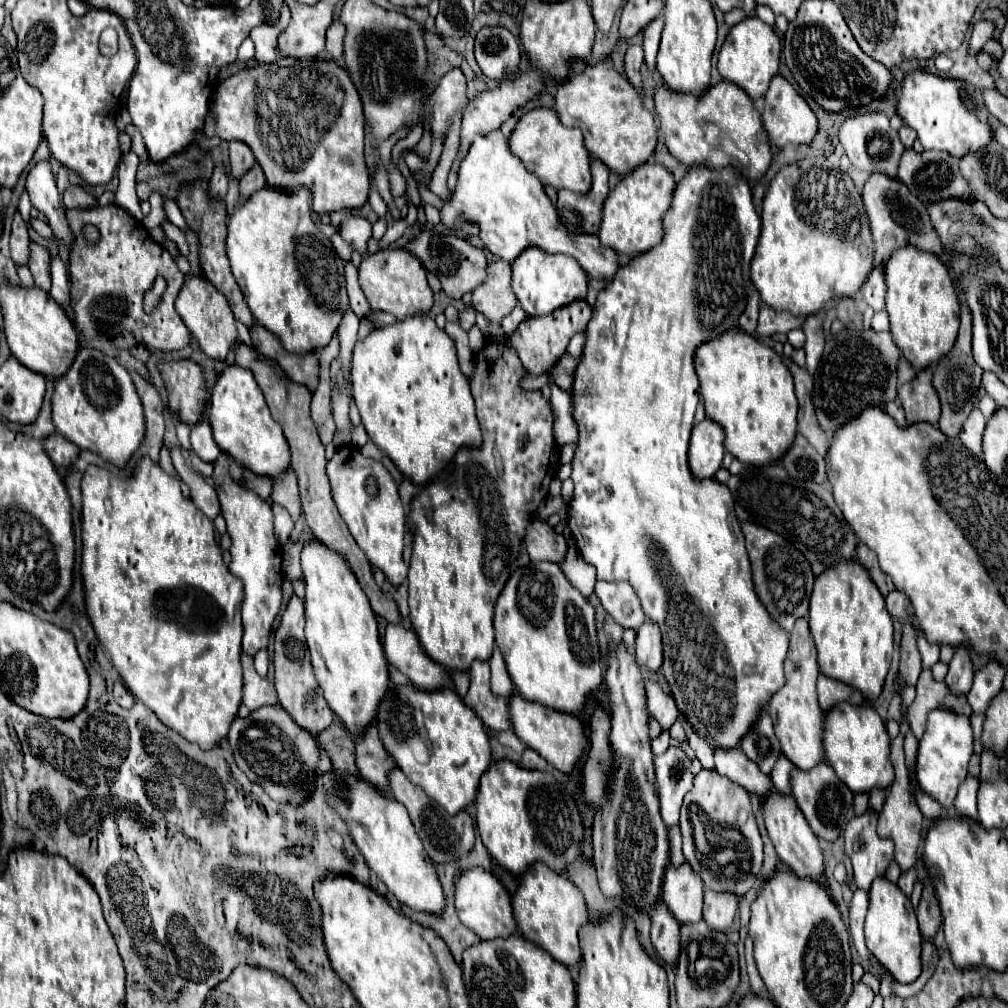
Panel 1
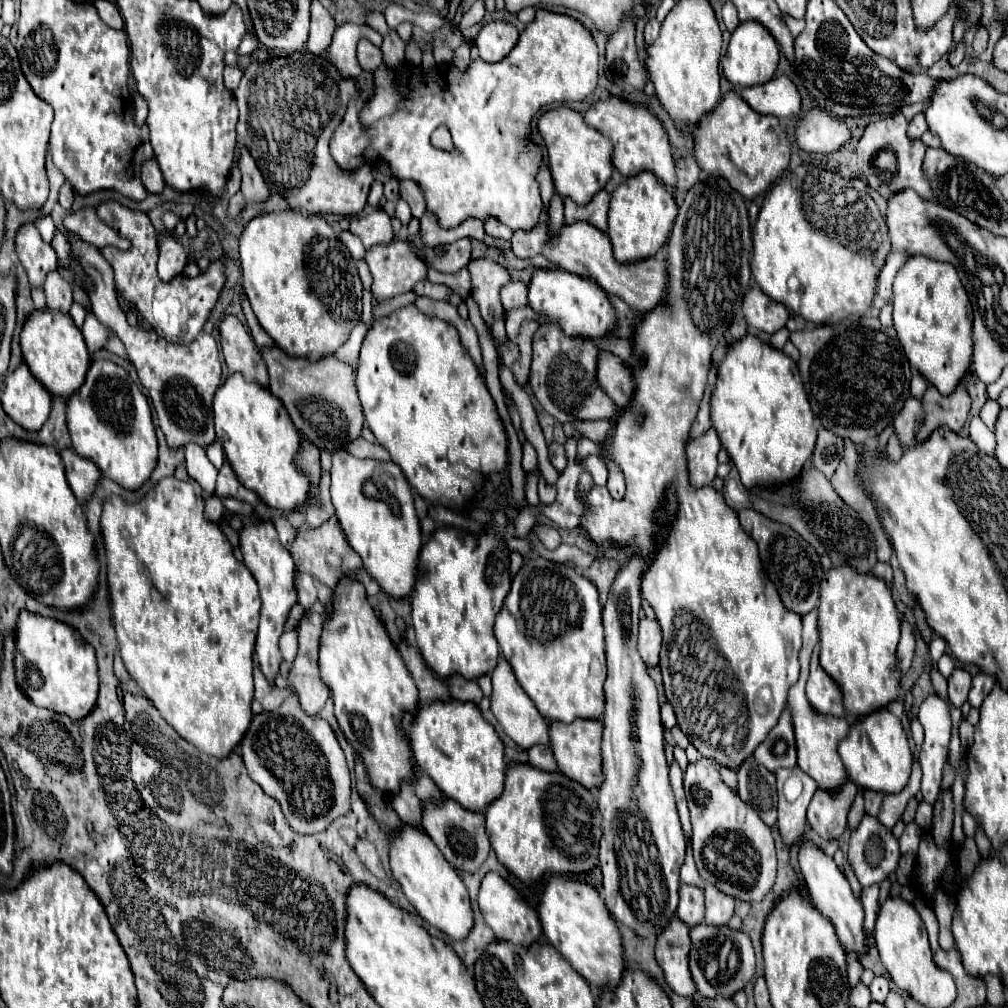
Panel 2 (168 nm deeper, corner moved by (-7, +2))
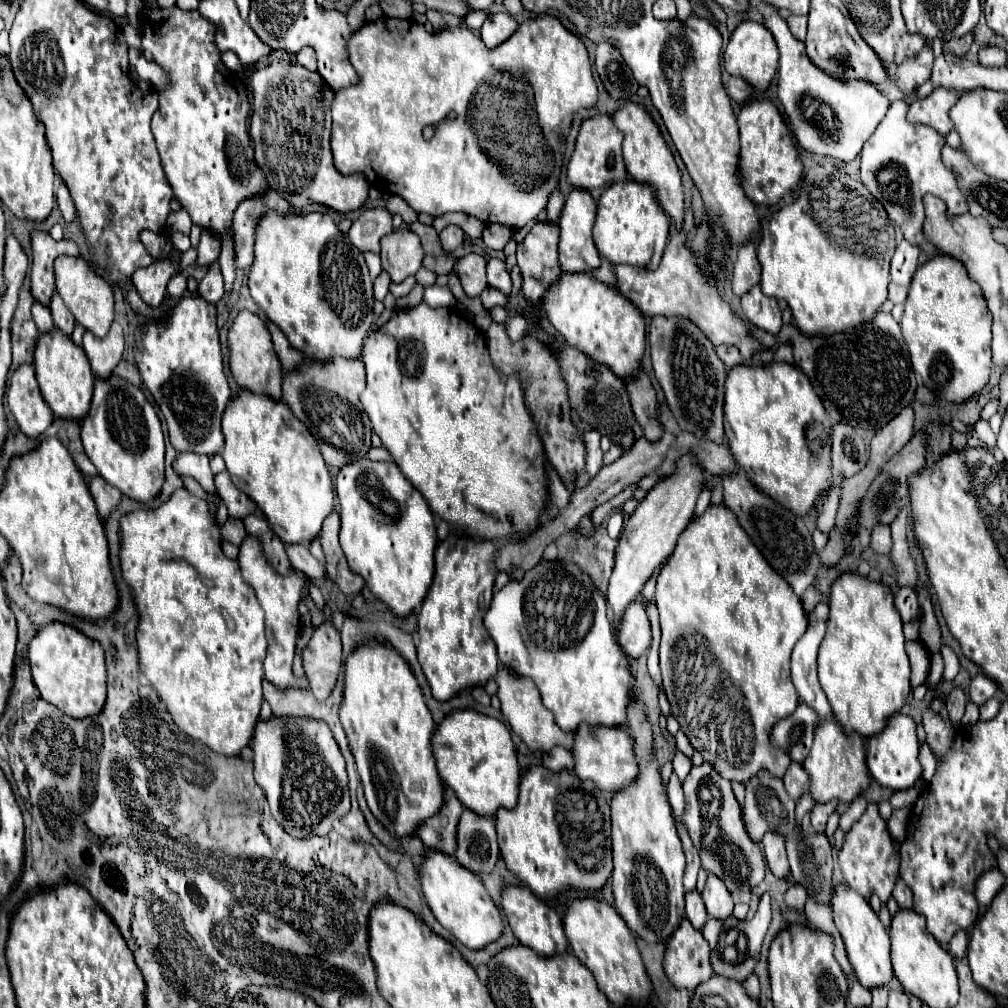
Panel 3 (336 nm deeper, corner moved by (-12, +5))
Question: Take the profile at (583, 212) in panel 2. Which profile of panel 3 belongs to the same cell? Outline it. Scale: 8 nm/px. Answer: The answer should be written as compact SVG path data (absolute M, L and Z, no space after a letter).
M573 190L567 196L565 208L559 218L559 226L561 226L559 262L561 262L563 272L585 272L601 264L601 256L595 248L595 240L591 238L591 226L595 224L595 216L597 216L597 202L587 190Z

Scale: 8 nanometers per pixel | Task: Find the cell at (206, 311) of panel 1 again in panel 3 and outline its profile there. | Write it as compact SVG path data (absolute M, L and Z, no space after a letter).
M249 310L239 312L229 334L227 334L227 344L229 344L229 368L231 368L231 374L237 380L237 384L251 392L281 400L283 368L281 368L281 362L273 350L271 336L265 328L265 322Z

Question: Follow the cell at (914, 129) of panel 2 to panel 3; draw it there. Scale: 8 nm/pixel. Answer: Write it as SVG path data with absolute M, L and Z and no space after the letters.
M937 88L927 98L911 102L907 120L911 124L933 126L937 132L947 134L953 128L951 120L949 120L949 110L957 102L957 98L959 98L959 94L945 90L945 88Z

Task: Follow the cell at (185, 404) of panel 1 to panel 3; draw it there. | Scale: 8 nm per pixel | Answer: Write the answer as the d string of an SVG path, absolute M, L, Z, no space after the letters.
M183 298L165 322L145 322L135 328L133 352L141 380L165 416L171 446L177 452L219 454L223 450L221 416L231 390L223 374L215 306L203 298Z

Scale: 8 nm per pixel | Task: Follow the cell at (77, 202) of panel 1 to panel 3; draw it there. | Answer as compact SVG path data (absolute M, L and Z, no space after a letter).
M57 182L57 188L55 188L55 196L57 196L57 202L59 202L59 208L61 208L61 214L67 222L73 222L77 210L75 210L75 204L71 200L71 194L67 192L67 186L61 182Z

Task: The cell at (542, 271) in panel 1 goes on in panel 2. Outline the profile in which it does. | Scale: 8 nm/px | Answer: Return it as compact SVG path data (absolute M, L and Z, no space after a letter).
M534 269L532 281L528 285L528 305L542 317L546 317L550 323L562 327L562 333L568 337L596 341L604 335L614 333L618 323L616 311L608 295L602 295L602 291L594 287L594 283L586 283L580 275L570 275L560 269L558 271Z

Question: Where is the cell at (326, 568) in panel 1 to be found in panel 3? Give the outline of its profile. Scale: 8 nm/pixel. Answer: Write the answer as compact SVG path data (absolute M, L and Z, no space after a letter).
M369 640L369 642L363 642L359 644L345 660L345 690L343 690L343 702L341 702L341 724L347 732L347 740L349 740L349 746L351 746L351 752L355 756L355 762L359 762L359 776L361 776L361 782L363 782L363 788L365 788L365 798L367 798L367 804L371 808L371 812L375 814L375 818L391 832L391 834L397 834L397 836L409 836L413 834L413 830L429 816L433 816L441 804L443 804L443 786L441 786L441 778L439 778L439 772L437 772L437 766L435 766L435 760L431 756L431 734L433 734L433 728L435 728L435 722L431 718L431 712L425 704L425 698L423 698L423 692L421 692L421 686L415 678L415 674L411 672L409 664L405 662L403 656L399 656L399 652L391 646L391 644L383 644L383 642L377 642L377 640Z

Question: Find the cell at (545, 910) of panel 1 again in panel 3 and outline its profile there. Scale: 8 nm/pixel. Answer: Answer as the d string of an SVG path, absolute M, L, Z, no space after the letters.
M575 898L565 910L563 930L569 948L579 960L591 970L597 986L605 992L609 1002L615 1006L625 1006L627 1000L633 1004L647 1004L651 996L651 982L647 978L645 966L641 962L635 936L623 924L623 918L613 906L599 898Z

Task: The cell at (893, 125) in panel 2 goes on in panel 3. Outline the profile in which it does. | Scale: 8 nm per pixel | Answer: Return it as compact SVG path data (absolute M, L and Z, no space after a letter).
M897 100L889 106L887 116L875 130L875 134L865 142L861 152L861 180L869 188L869 192L885 206L889 218L903 230L905 238L927 250L933 252L931 244L923 238L923 206L921 198L925 194L939 196L947 204L949 216L959 216L967 212L967 202L957 188L953 174L945 168L941 160L941 148L945 144L943 134L935 132L931 126L923 124L909 124L905 114L909 104L905 100Z

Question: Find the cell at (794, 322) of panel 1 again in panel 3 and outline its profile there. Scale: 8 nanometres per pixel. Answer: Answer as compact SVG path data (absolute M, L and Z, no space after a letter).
M755 286L741 296L741 308L753 326L759 326L771 334L781 330L781 308L775 298L761 292L761 286Z

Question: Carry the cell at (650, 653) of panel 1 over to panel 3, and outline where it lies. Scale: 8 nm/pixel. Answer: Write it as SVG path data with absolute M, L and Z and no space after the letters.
M641 602L631 604L625 612L623 628L619 632L621 648L631 656L639 658L651 648L651 624Z

